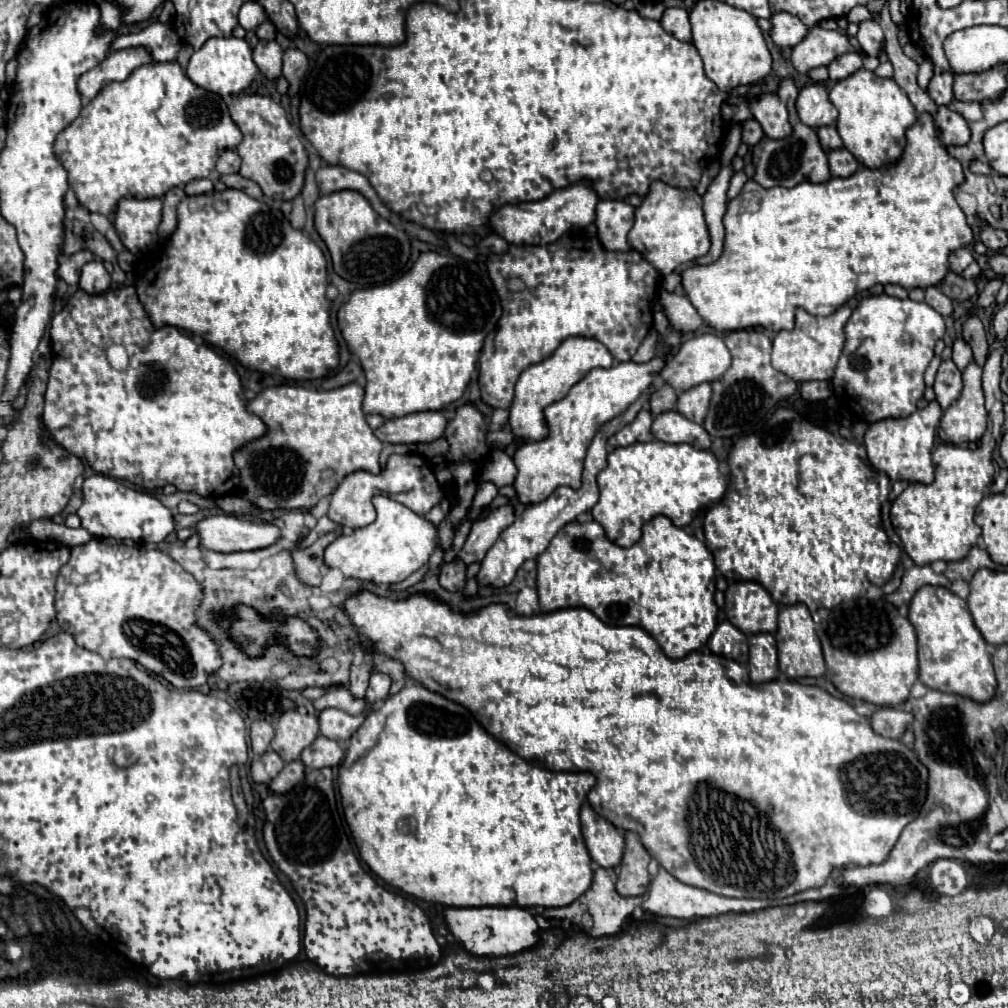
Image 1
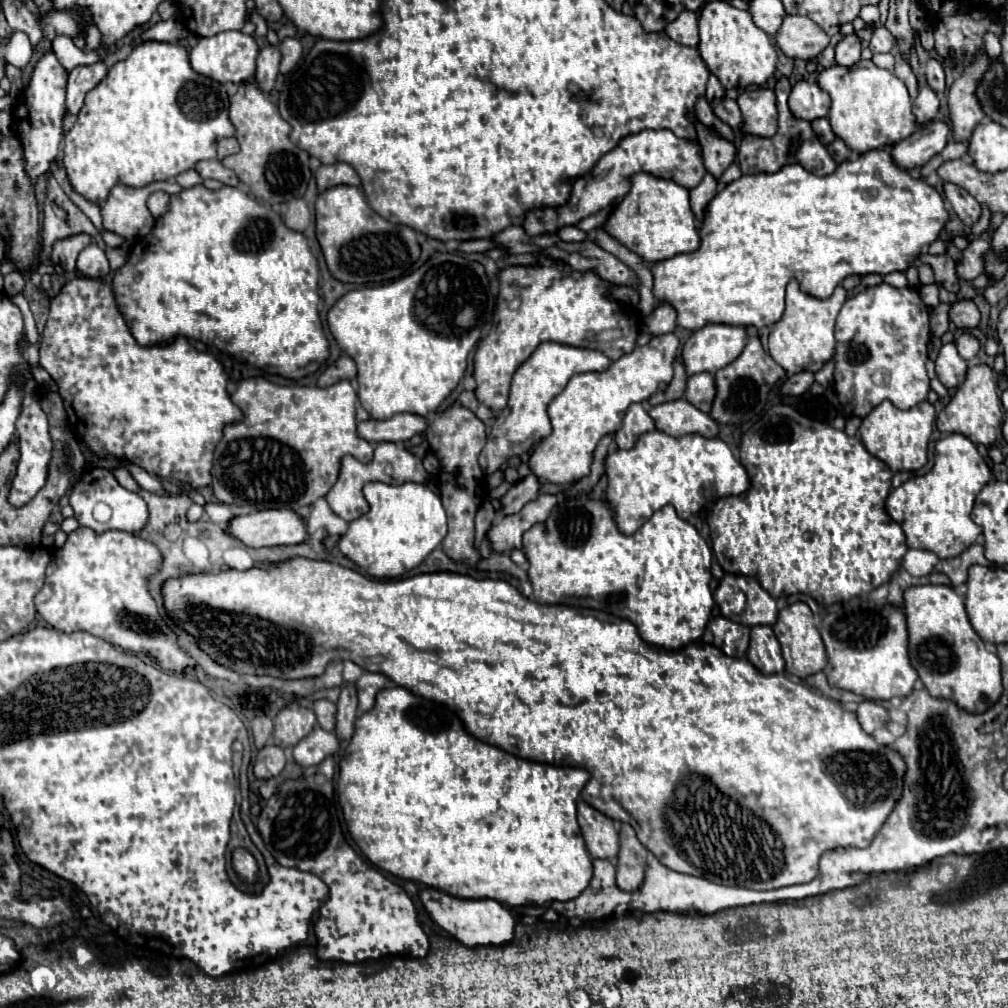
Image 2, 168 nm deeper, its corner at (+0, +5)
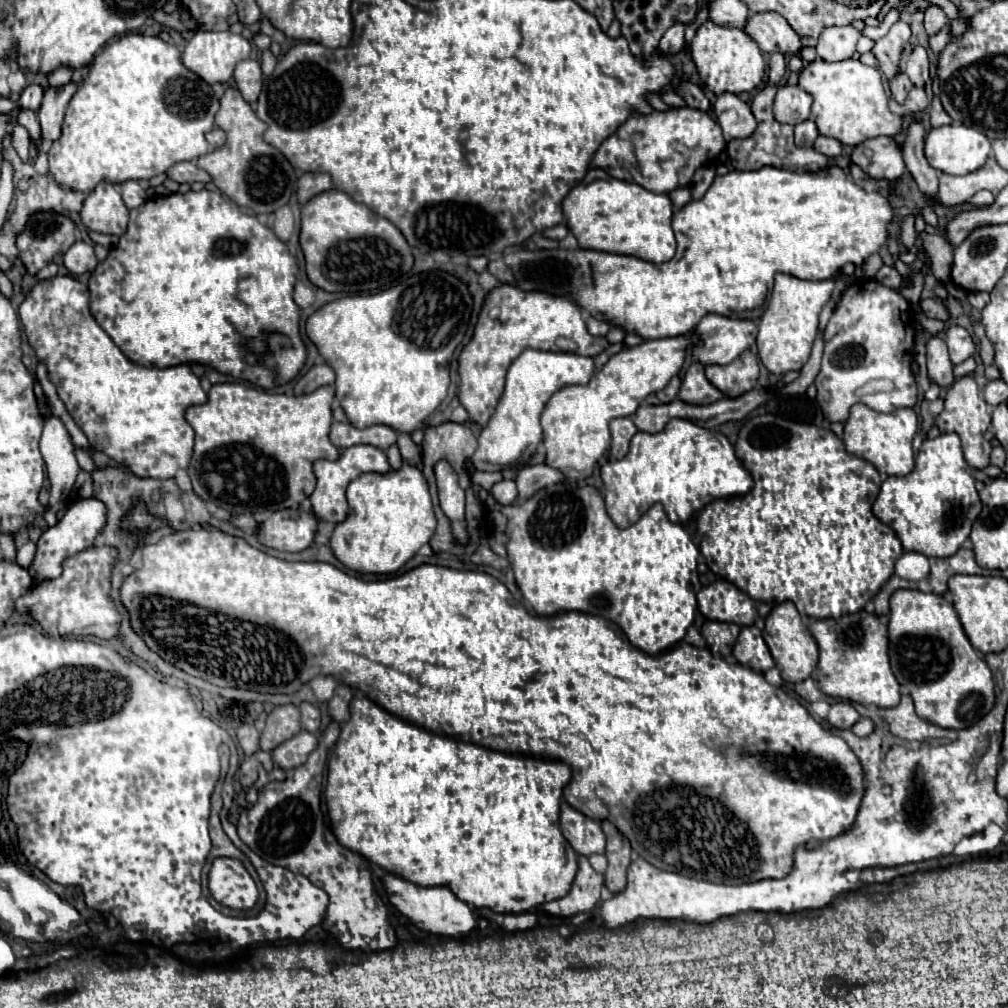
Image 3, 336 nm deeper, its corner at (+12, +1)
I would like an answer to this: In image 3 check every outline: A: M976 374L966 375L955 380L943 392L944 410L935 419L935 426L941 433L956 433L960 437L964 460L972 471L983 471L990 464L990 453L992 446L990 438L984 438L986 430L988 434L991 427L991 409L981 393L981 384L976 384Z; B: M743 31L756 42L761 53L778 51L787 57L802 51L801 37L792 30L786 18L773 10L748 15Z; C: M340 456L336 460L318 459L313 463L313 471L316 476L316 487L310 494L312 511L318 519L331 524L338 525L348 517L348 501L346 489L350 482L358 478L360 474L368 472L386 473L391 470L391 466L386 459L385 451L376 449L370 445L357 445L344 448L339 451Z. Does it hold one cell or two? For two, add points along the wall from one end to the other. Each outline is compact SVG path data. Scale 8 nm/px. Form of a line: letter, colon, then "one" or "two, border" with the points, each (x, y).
A: one
B: one
C: one

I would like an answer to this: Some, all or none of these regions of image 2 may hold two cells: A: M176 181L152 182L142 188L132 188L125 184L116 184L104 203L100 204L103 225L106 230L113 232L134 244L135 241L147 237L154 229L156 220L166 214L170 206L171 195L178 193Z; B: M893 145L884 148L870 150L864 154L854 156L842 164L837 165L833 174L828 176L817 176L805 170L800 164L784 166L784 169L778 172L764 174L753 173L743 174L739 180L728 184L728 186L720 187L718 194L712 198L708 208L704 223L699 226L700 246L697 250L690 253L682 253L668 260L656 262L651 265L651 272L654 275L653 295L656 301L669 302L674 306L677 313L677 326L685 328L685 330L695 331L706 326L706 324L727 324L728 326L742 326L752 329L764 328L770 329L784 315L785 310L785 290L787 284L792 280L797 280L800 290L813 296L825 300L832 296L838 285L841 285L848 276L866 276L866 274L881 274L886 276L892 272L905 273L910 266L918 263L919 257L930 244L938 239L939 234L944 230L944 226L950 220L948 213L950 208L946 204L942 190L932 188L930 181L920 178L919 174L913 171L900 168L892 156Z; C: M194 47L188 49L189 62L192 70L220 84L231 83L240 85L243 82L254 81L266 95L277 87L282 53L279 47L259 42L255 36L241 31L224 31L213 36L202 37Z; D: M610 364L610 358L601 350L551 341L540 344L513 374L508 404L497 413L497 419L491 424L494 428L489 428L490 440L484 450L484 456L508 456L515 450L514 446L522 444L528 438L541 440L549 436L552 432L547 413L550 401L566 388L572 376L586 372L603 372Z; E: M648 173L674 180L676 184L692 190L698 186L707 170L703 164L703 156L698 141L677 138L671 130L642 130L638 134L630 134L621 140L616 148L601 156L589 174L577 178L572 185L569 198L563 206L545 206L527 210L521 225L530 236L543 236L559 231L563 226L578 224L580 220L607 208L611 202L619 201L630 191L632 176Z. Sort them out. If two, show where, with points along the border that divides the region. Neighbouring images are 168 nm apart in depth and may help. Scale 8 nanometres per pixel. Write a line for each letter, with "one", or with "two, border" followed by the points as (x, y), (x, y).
A: two, border (171, 194), (159, 190), (153, 192), (147, 198), (147, 209), (156, 219)
B: one
C: two, border (260, 45), (255, 58), (254, 80)
D: one
E: one

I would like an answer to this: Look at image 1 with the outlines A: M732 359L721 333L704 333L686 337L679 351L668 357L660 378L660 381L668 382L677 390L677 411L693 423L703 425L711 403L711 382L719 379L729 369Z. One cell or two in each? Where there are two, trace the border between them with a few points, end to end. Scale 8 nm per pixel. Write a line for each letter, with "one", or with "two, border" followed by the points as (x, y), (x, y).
A: two, border (710, 382), (706, 381), (695, 384), (678, 393)

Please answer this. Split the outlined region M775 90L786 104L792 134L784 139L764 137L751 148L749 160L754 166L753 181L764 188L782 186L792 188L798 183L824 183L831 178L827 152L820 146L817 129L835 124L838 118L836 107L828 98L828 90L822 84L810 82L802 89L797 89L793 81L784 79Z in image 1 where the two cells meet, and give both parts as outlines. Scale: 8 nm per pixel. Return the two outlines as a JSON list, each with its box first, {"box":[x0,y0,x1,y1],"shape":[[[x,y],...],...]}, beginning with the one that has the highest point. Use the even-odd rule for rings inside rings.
[{"box":[749,79,831,188],"shape":[[[784,79],[776,85],[775,90],[786,104],[789,120],[792,127],[792,134],[784,139],[770,139],[764,137],[758,144],[751,148],[749,160],[754,166],[753,181],[756,181],[764,188],[782,186],[792,188],[798,183],[824,183],[831,178],[827,152],[820,146],[817,129],[804,125],[798,117],[795,104],[799,89],[790,79]]]},{"box":[795,82,838,129],"shape":[[[814,82],[807,83],[799,90],[795,109],[800,121],[814,129],[835,124],[838,118],[838,111],[828,98],[828,90]]]}]

